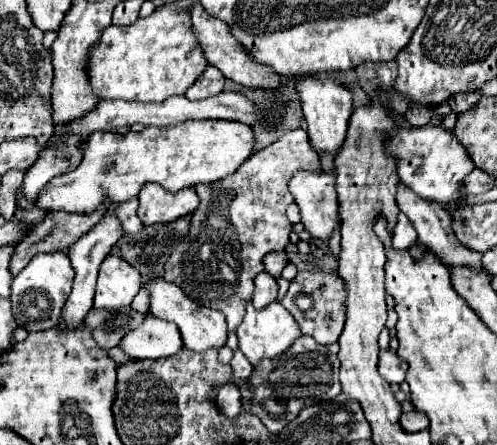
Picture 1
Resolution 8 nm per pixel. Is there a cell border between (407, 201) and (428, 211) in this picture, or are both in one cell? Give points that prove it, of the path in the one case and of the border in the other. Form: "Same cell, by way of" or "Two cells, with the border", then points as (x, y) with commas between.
Same cell, by way of (417, 210)

